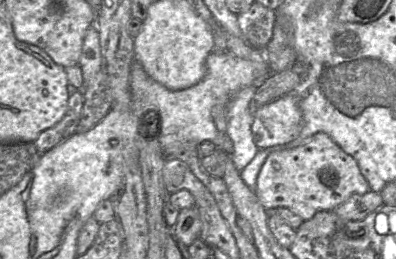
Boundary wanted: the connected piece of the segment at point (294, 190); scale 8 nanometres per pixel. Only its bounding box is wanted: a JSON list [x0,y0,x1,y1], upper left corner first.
[254,132,370,221]

